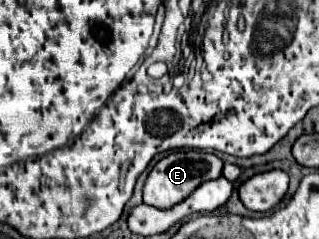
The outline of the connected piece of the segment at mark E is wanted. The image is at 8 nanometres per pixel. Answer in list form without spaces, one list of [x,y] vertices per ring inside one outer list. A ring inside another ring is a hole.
[[[184,149],[184,151],[174,151],[160,159],[154,169],[150,171],[146,185],[144,185],[144,203],[158,207],[158,209],[170,209],[176,203],[184,201],[196,187],[200,187],[204,181],[218,179],[222,175],[222,159],[216,157],[214,153],[202,151],[202,149]]]

